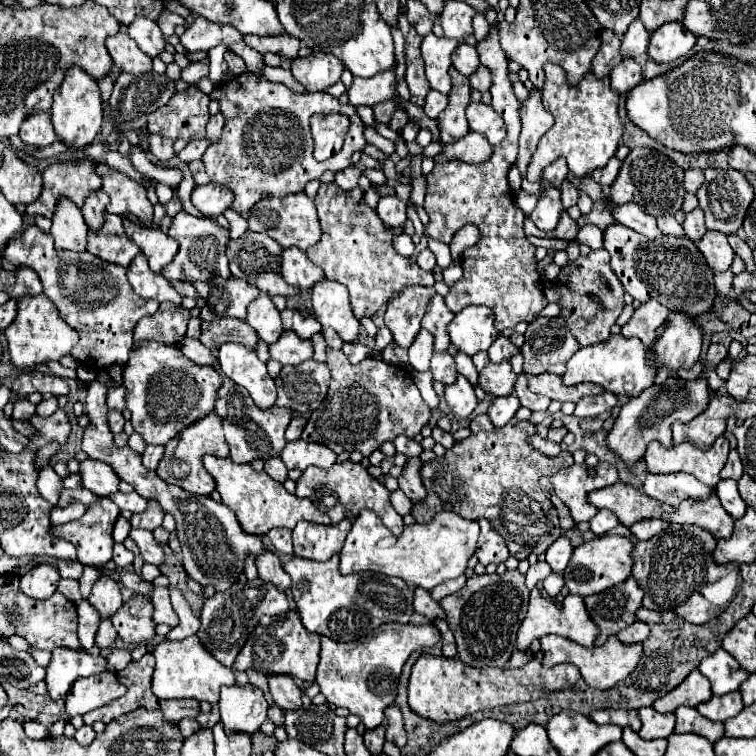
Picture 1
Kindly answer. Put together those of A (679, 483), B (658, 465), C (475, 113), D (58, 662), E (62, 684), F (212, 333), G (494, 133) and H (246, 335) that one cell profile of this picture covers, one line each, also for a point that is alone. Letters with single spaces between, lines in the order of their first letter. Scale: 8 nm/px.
A
B
C G
D E
F H

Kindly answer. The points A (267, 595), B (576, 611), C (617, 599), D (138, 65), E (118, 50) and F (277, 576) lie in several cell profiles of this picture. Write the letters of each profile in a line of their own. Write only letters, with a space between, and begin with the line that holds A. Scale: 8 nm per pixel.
A
B
C
D E
F

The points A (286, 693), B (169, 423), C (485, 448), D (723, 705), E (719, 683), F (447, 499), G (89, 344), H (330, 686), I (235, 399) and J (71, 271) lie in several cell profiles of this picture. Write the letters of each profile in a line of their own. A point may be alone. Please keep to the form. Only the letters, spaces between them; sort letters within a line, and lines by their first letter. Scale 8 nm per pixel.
A
B
C F
D
E
G J
H
I

